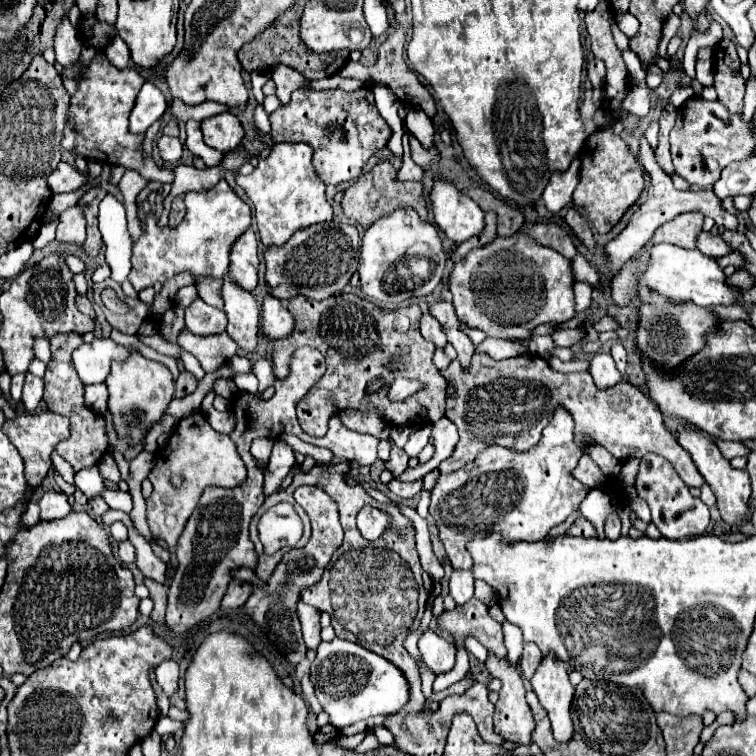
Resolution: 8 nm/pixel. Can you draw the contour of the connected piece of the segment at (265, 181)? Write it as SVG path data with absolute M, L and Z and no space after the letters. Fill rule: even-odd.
M276 144L270 152L268 158L260 158L258 166L254 168L254 172L248 175L242 175L238 173L236 176L236 182L246 190L248 198L252 200L254 204L254 216L256 216L256 222L258 222L258 234L262 238L262 244L264 246L284 246L292 234L300 228L308 228L312 224L318 224L318 222L330 222L332 220L332 206L326 202L326 186L324 182L316 176L314 168L312 168L312 148L308 144Z

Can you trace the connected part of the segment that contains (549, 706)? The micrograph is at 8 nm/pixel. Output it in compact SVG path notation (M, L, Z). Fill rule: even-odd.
M546 656L532 678L532 688L548 712L554 738L560 744L570 742L574 736L574 724L570 718L574 686L568 680L568 664L560 664L554 656Z

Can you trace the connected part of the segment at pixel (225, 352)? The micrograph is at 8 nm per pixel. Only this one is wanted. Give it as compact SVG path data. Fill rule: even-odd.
M186 328L178 336L178 344L194 354L204 370L216 370L224 362L228 362L236 352L236 342L224 332L224 334L212 334L212 336L194 336Z

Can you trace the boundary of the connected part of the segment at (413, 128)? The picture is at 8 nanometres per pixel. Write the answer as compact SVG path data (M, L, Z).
M410 108L408 116L406 116L406 126L420 140L422 148L426 148L426 150L436 148L436 128L434 128L432 120L424 114L424 110Z

